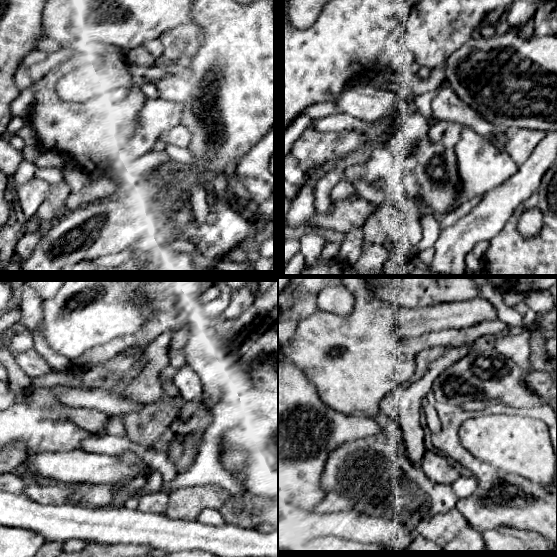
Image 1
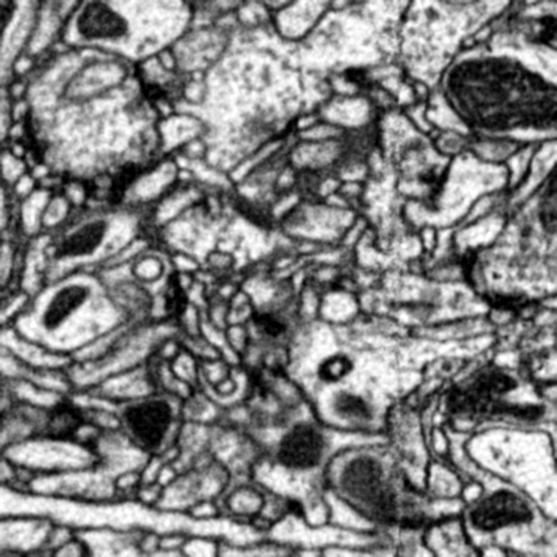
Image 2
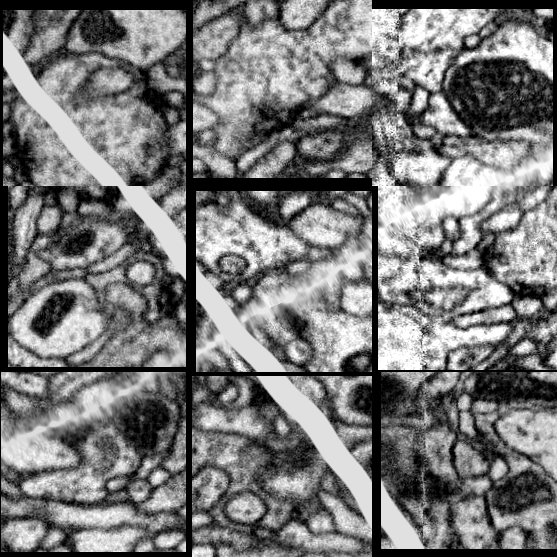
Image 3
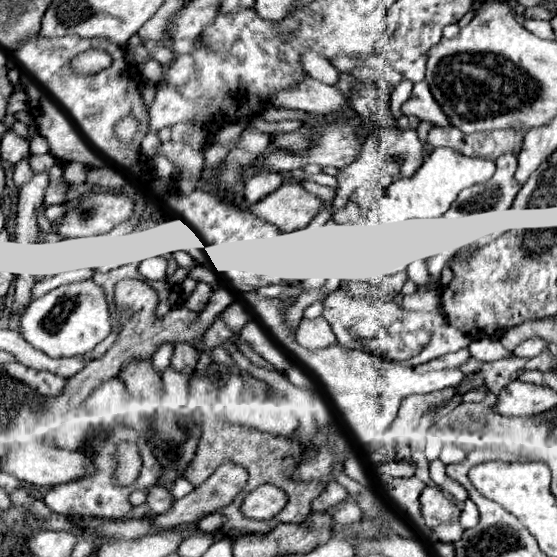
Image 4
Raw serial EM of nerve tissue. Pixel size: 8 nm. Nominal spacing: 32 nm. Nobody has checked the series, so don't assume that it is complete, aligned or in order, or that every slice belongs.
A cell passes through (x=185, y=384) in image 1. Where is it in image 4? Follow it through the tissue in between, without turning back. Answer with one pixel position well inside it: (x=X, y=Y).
(x=186, y=357)

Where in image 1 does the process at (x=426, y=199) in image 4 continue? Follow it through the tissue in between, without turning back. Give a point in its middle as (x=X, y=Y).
(x=482, y=167)

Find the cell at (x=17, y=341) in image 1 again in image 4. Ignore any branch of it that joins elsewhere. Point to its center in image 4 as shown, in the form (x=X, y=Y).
(x=71, y=320)

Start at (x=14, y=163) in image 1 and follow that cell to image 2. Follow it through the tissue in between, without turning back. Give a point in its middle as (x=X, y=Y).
(x=12, y=168)

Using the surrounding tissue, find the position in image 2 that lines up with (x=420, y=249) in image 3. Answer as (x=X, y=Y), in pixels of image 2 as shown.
(x=400, y=259)

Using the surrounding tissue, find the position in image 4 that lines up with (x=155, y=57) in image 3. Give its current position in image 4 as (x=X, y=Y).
(x=131, y=30)

